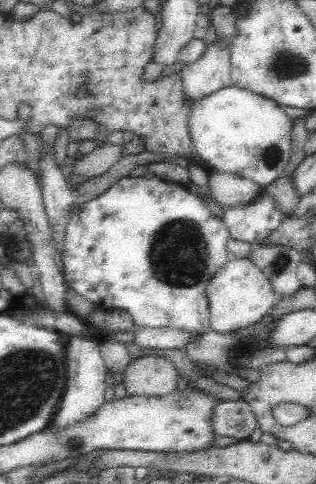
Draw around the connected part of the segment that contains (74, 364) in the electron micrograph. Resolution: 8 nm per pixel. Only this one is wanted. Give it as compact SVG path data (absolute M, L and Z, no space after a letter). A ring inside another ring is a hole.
M75 335L68 340L68 346L65 347L67 380L56 414L52 418L51 426L48 427L51 430L64 430L68 426L84 422L84 418L94 414L101 404L105 402L104 388L106 388L106 385L104 380L108 371L101 356L101 343L102 340L84 335Z

